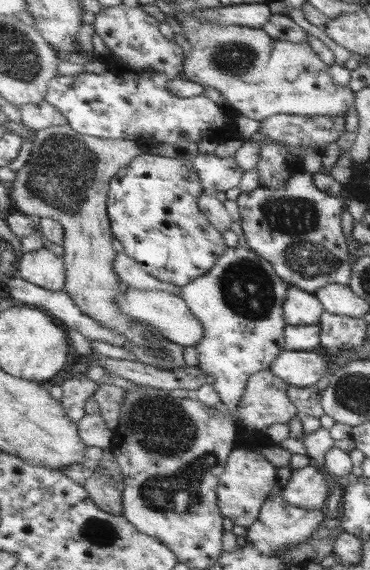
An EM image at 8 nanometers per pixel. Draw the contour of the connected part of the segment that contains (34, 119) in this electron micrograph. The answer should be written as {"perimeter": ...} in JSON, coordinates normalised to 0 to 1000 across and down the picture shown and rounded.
{"perimeter":[[[114,175],[114,181],[78,181],[51,188],[57,196],[57,212],[76,225],[97,230],[141,223],[143,219],[184,219],[184,207],[130,175]]]}

